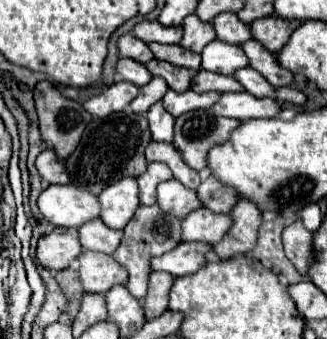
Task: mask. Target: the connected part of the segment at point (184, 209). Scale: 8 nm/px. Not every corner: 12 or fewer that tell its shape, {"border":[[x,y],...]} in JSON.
{"border":[[177,179],[157,187],[159,207],[185,217],[201,207],[197,191]]}

